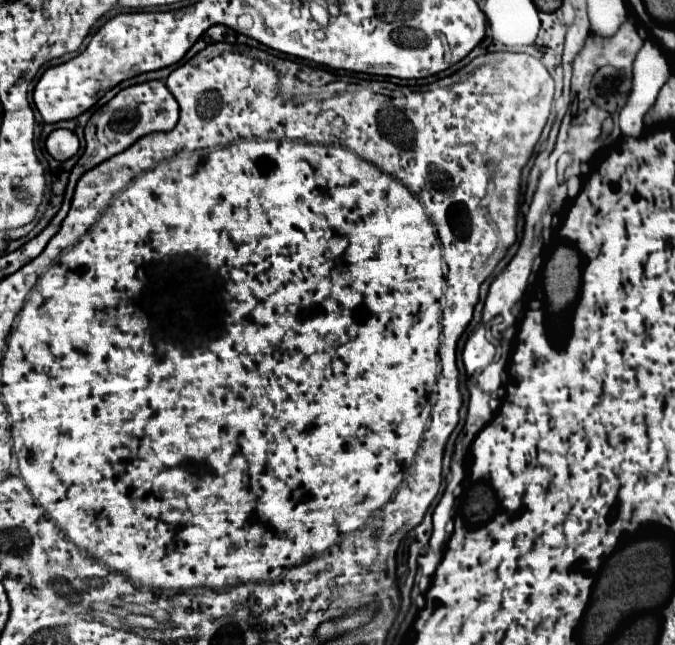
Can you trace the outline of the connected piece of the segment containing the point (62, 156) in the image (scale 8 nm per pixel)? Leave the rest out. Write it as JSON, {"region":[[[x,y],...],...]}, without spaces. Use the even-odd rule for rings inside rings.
{"region":[[[56,129],[48,135],[46,139],[46,149],[48,153],[58,159],[58,161],[68,161],[70,157],[74,157],[80,149],[80,141],[76,137],[74,131],[68,129]]]}

